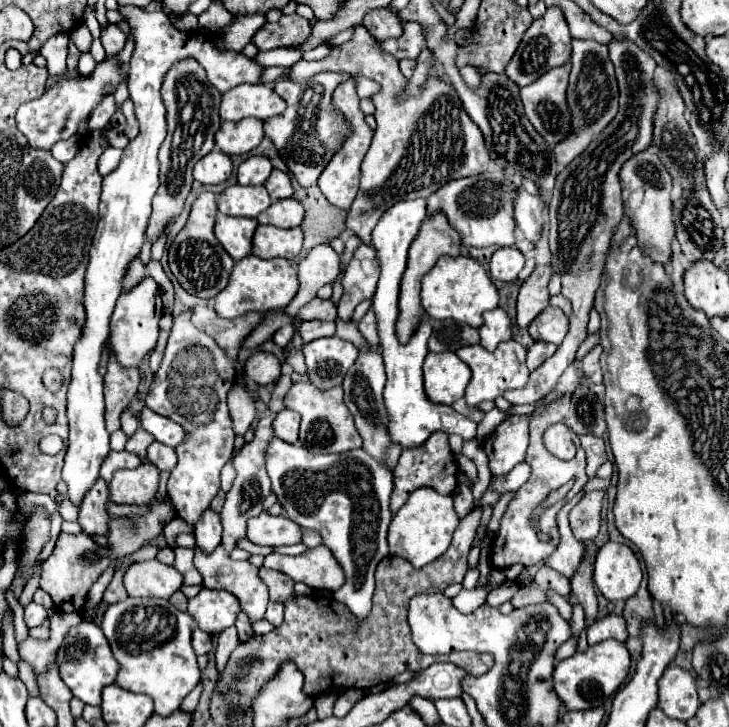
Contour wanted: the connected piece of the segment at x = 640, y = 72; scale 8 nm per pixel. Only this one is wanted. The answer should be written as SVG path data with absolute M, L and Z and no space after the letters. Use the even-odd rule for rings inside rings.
M612 40L608 42L608 50L620 88L620 110L616 118L604 128L604 132L592 140L588 150L584 150L572 164L568 164L558 174L550 202L548 240L552 252L552 268L562 278L562 294L572 302L572 314L568 316L570 330L564 342L558 346L556 354L530 374L530 380L524 388L506 390L504 398L512 404L534 404L542 400L556 386L562 372L574 362L578 346L588 336L586 326L594 294L600 286L600 276L606 258L604 254L610 248L610 240L616 232L616 226L624 216L618 172L628 158L646 150L652 144L652 120L658 102L658 94L652 86L656 62L630 40Z

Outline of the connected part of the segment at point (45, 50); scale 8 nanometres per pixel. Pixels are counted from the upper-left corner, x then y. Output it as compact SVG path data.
M54 34L40 48L40 54L48 60L46 68L52 76L64 76L64 72L66 72L66 46L68 46L68 36Z

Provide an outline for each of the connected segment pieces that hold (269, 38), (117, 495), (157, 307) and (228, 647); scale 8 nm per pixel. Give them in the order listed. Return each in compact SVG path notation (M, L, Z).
M282 14L278 22L266 22L252 38L254 46L260 52L274 48L288 48L302 42L310 32L310 20L300 18L298 14Z
M152 462L133 470L118 470L110 482L110 498L118 504L150 504L158 490L160 472Z
M146 276L142 278L136 288L124 290L116 302L116 310L110 322L110 350L124 368L138 368L142 358L156 346L158 340L158 320L162 316L162 300L158 284Z
M234 626L226 628L220 632L218 636L218 646L216 646L216 668L222 670L228 662L228 656L232 654L232 650L238 646L238 632Z

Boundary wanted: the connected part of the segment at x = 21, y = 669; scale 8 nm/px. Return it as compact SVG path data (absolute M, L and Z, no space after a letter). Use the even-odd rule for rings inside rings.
M22 658L18 660L18 678L26 684L30 696L38 696L40 690L38 690L38 684L36 684L36 672L34 672L34 666L24 662Z

